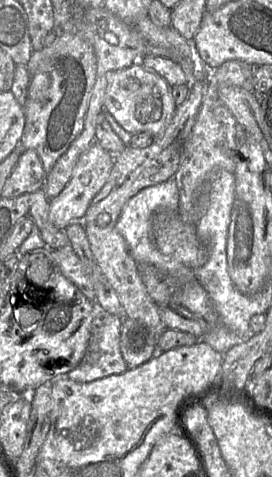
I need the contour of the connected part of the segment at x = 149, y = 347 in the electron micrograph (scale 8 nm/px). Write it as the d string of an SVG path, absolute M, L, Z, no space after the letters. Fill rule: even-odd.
M121 318L120 351L128 369L136 368L150 360L157 352L159 334L155 334L143 323Z

